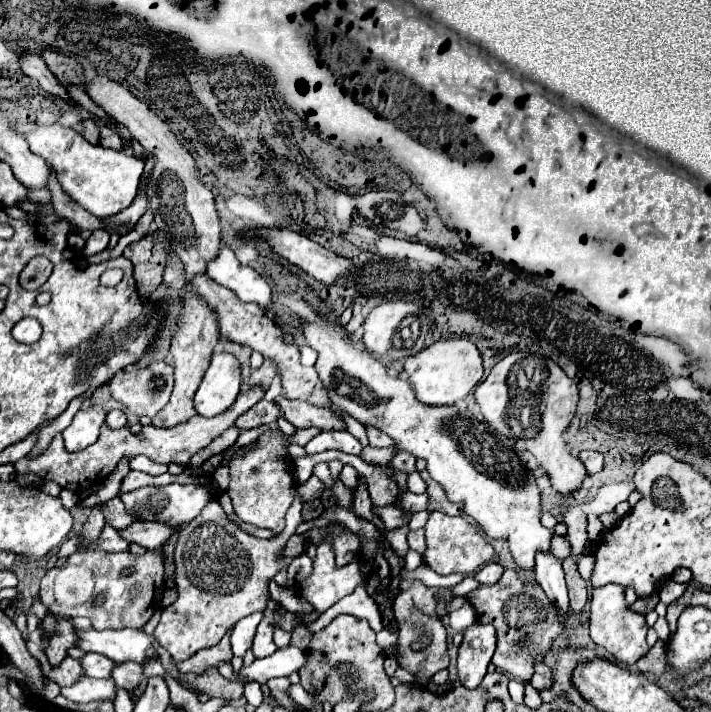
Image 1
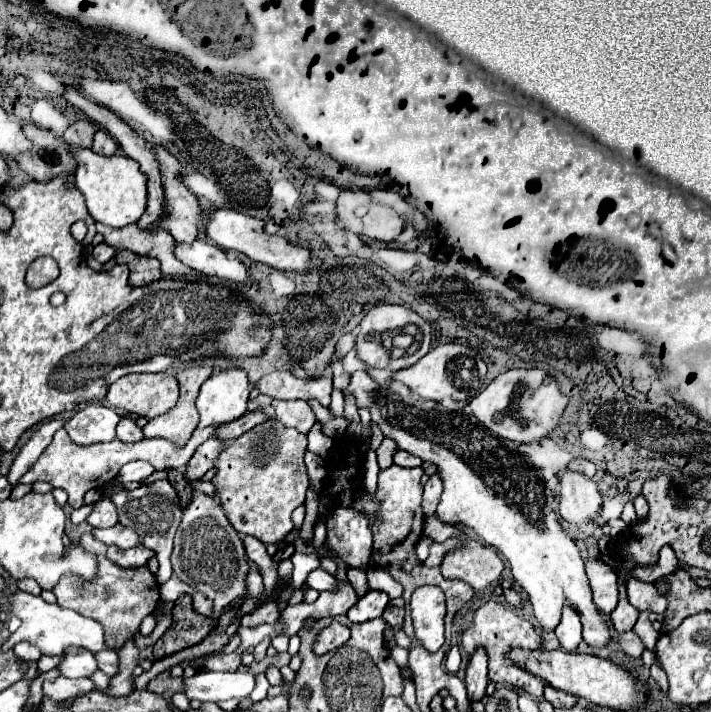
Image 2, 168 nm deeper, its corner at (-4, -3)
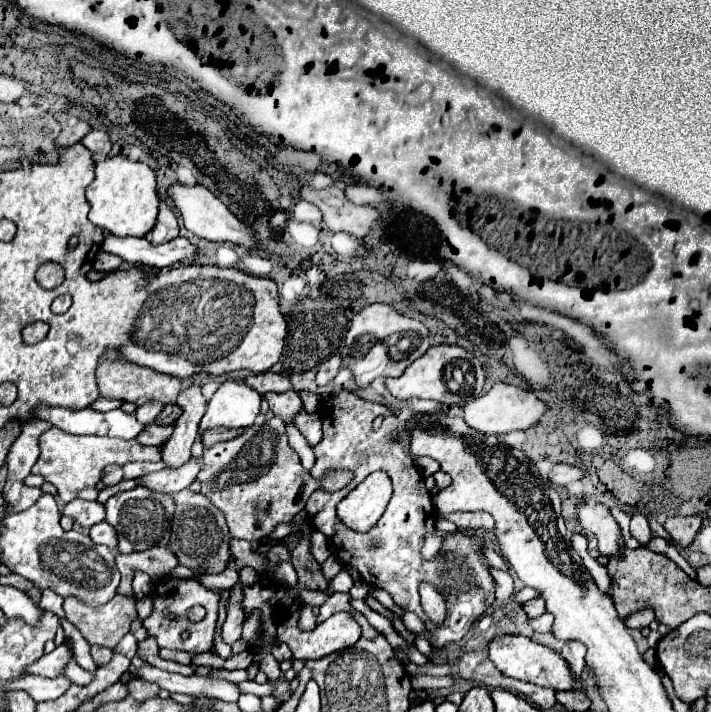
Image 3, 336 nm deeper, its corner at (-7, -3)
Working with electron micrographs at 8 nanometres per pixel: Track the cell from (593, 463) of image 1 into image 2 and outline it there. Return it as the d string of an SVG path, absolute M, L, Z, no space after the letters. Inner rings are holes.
M582 458L572 460L572 462L568 464L568 470L580 472L580 474L584 474L584 476L588 476L588 478L592 478L592 476L596 474L596 466L594 466L592 462L588 462L588 460L582 460Z

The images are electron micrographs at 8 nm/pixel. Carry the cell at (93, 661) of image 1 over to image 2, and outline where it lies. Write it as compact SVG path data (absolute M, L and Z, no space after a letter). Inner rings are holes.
M66 648L66 652L62 656L64 656L62 664L58 664L60 676L88 678L98 668L94 654L82 650L82 648Z

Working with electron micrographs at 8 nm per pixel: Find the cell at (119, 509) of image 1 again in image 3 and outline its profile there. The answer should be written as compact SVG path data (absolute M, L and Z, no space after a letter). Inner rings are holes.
M73 500L65 506L63 510L65 516L71 516L79 526L91 528L93 524L99 524L105 520L105 506L95 502L85 502L85 500Z

